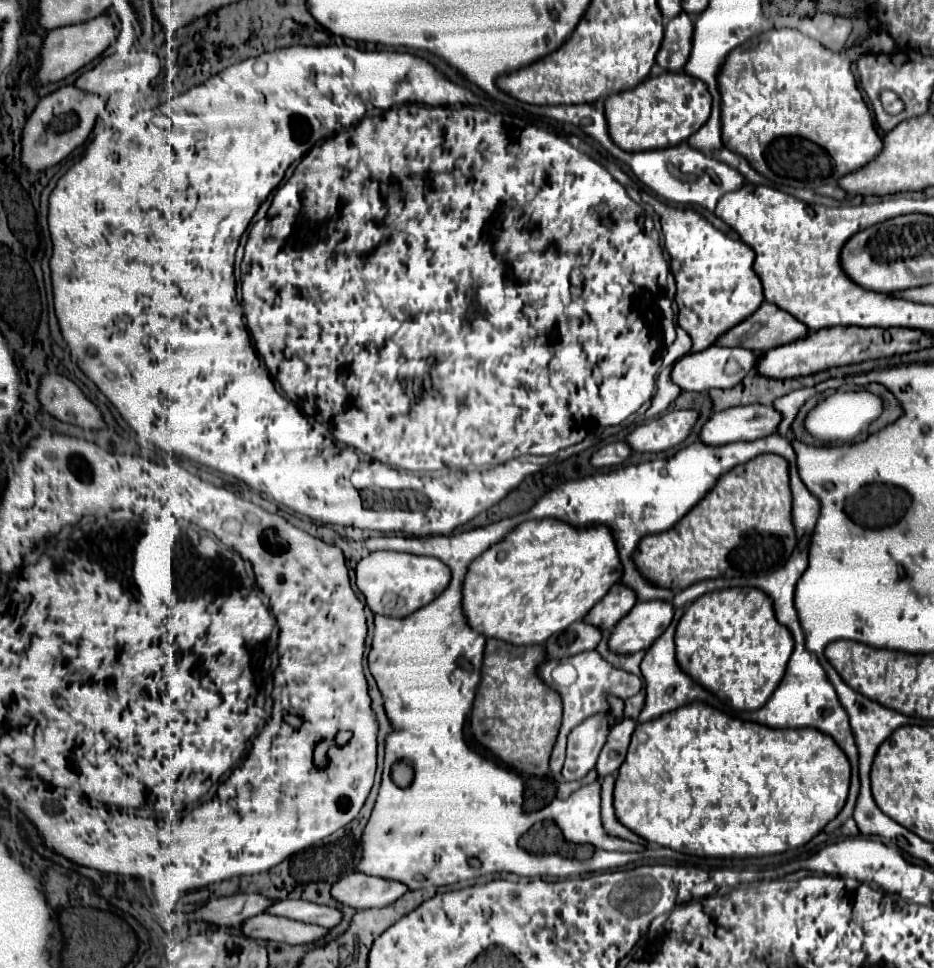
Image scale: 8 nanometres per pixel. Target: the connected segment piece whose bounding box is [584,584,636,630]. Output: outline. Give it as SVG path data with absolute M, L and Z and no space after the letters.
M614 584L614 588L610 588L610 592L586 614L584 622L600 630L612 630L618 624L618 620L632 610L634 604L636 604L634 592L624 584L618 586Z

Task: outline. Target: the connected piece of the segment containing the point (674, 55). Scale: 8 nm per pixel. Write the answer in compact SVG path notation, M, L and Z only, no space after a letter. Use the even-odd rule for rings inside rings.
M684 12L672 18L666 24L666 32L664 32L662 48L658 50L656 56L656 64L668 72L680 72L692 50L692 32L694 32L694 24Z

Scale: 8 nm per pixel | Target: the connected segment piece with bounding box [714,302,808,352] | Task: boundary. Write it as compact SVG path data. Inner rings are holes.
M764 302L752 316L730 328L730 332L718 336L714 344L764 352L780 344L790 344L798 338L804 338L806 334L808 328L802 322L798 322L794 316L780 310L778 306Z

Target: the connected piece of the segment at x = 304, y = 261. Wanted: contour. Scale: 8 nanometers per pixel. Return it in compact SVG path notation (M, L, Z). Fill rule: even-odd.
M288 46L288 48L278 48L278 50L274 50L274 52L264 52L264 54L260 54L260 56L256 56L256 58L248 58L248 60L244 60L244 62L238 62L238 64L234 64L234 66L230 66L230 68L226 68L226 70L222 70L222 72L220 72L220 74L216 74L216 76L212 76L212 78L208 78L208 80L206 80L206 82L204 82L204 84L200 84L200 86L196 86L196 88L190 88L190 90L188 90L188 92L186 92L186 94L182 94L182 96L176 96L176 98L174 98L174 100L170 100L170 102L166 102L166 104L164 104L164 106L162 106L162 114L166 114L166 116L168 116L168 118L170 118L170 122L172 122L172 126L170 126L170 128L168 128L168 130L160 130L160 128L158 128L158 126L154 126L154 124L152 124L152 120L150 120L150 118L152 118L152 114L154 114L154 110L150 110L150 112L138 112L138 114L136 114L136 116L134 116L134 118L132 118L132 120L130 120L130 122L128 122L128 126L126 126L126 128L122 128L122 130L118 130L118 132L116 132L116 134L114 134L114 136L112 136L112 140L110 140L110 144L108 144L108 146L104 146L104 148L98 148L98 150L92 150L92 152L88 152L88 156L84 156L84 158L82 158L82 160L80 160L80 162L76 162L76 164L74 164L74 166L72 166L72 168L70 168L70 170L68 170L68 172L66 172L66 174L64 174L64 176L62 176L62 178L60 178L60 180L58 180L58 184L56 184L56 188L54 188L54 190L52 190L52 194L50 194L50 198L48 198L48 228L50 228L50 238L52 238L52 258L50 258L50 270L52 270L52 284L54 284L54 310L56 310L56 316L58 316L58 324L60 324L60 328L62 328L62 336L64 336L64 340L66 340L66 346L68 346L68 352L70 352L70 356L74 356L74 358L76 358L76 366L78 366L78 368L80 368L80 370L82 370L82 372L84 372L84 374L86 374L86 376L88 376L88 378L90 378L90 380L92 380L92 382L94 382L94 384L96 384L96 386L98 386L98 390L100 390L100 392L102 392L102 394L104 394L104 396L106 396L106 398L108 398L108 400L110 400L110 402L112 402L112 404L114 404L114 406L116 406L116 408L118 408L118 412L120 412L120 416L122 416L122 418L124 418L124 420L126 420L126 422L128 422L128 426L130 426L130 428L132 428L132 430L136 430L136 434L144 434L144 436L146 436L146 440L150 440L150 442L152 442L152 444L156 444L156 446L158 446L158 448L162 448L162 450L166 450L166 452L176 452L176 454L182 454L182 456L186 456L186 458L192 458L192 460L196 460L196 462L200 462L200 464L204 464L204 466L210 466L210 468L214 468L214 470L220 470L220 472L224 472L224 474L230 474L230 476L234 476L234 478L238 478L238 480L242 480L242 482L246 482L246 484L248 484L248 486L252 486L252 488L254 488L254 490L258 490L258 492L262 492L262 494L268 494L268 496L272 496L272 498L274 498L274 500L276 500L276 502L280 502L280 504L284 504L284 506L288 506L288 508L292 508L292 510L294 510L294 512L300 512L300 514L304 514L304 516L308 516L308 518L312 518L312 520L318 520L318 522L322 522L322 524L338 524L338 526L356 526L356 528L370 528L370 530L380 530L380 532L392 532L392 534L396 534L396 532L400 532L400 534L406 534L406 536L436 536L436 534L450 534L450 532L452 532L452 530L454 530L454 528L456 528L456 526L460 526L460 524L466 524L466 522L468 522L468 520L472 520L472 518L474 518L474 516L478 516L478 514L480 514L480 512L484 512L484 510L488 510L488 508L492 508L492 506L494 506L494 505L495 505L495 504L497 504L497 503L498 503L498 502L500 502L500 501L501 501L501 500L502 500L502 498L504 498L504 496L506 496L506 494L508 494L508 492L510 492L510 490L514 490L514 488L516 488L516 486L518 486L518 484L520 484L520 482L522 482L522 480L524 480L524 478L526 478L526 477L528 477L528 476L529 476L529 475L532 475L532 474L535 474L535 473L537 473L537 472L538 472L538 471L540 471L540 470L542 470L542 468L544 468L544 466L546 466L546 465L547 465L547 464L548 464L548 463L550 463L550 462L551 462L551 461L553 461L553 460L554 460L554 458L555 458L555 456L556 456L556 452L558 452L558 450L562 450L562 448L568 448L568 446L574 446L574 444L578 444L578 442L582 442L582 440L584 440L584 438L586 438L586 436L588 436L588 434L590 434L590 432L594 432L594 424L596 424L596 426L602 426L602 428L606 428L606 426L616 426L616 424L620 424L620 422L622 422L622 420L626 420L626 418L628 418L628 416L630 416L630 414L634 414L634 412L636 412L636 410L638 410L638 408L640 408L640 406L642 406L642 404L646 404L646 402L648 402L648 400L650 400L650 398L652 398L652 402L650 402L650 408L648 408L648 418L655 418L655 417L657 417L657 416L658 416L658 415L659 415L659 414L661 414L661 413L662 413L662 412L663 412L663 411L665 411L665 410L666 410L666 408L668 408L668 404L670 404L670 402L672 402L672 400L674 400L674 398L676 398L676 396L678 396L678 394L680 394L680 390L678 390L678 388L676 388L676 386L674 386L674 384L672 384L672 382L670 382L670 368L664 368L664 369L663 369L663 370L660 370L660 366L662 366L662 352L664 352L664 342L666 342L666 346L668 346L668 344L670 344L670 342L672 342L672 340L674 340L674 338L676 338L676 332L674 332L674 312L672 312L672 304L670 304L670 300L668 300L668 296L666 296L666 290L664 290L664 286L666 286L666 276L668 276L668 264L666 264L666 260L664 260L664 252L662 252L662 244L660 244L660 236L658 236L658 232L656 232L656 228L654 228L654 220L652 220L652 216L650 216L650 214L646 214L646 212L644 212L644 214L642 214L642 208L640 208L640 206L638 206L638 204L636 204L636 202L634 202L634 200L630 200L630 198L628 198L628 194L626 194L626 190L624 190L624 186L622 186L622 184L620 184L620 182L616 182L616 180L614 180L614 178L612 178L612 176L610 176L610 172L608 172L608 170L607 170L607 169L606 169L606 168L605 168L605 167L603 167L603 166L602 166L602 165L601 165L601 164L600 164L600 163L599 163L599 162L598 162L598 161L596 161L596 160L592 160L592 158L590 158L590 156L584 156L584 154L582 154L582 152L578 152L578 150L576 150L576 148L574 148L574 146L570 146L570 144L568 144L568 140L567 140L567 139L566 139L566 138L564 138L564 137L562 137L562 136L559 136L559 135L557 135L557 134L555 134L555 133L552 133L552 132L549 132L549 131L547 131L547 130L542 130L542 128L536 128L536 126L530 126L530 124L526 124L526 122L524 122L524 120L520 120L520 118L514 118L514 116L504 116L504 114L490 114L490 112L486 112L486 110L472 110L472 108L460 108L460 110L452 110L452 108L440 108L440 106L448 106L448 104L466 104L466 106L472 106L472 104L474 104L474 102L476 102L476 96L474 96L474 94L472 94L472 92L470 92L470 90L468 90L468 88L464 88L464 86L458 86L458 84L452 84L452 82L450 82L450 80L446 80L446 78L444 78L444 76L442 76L442 74L440 74L440 72L438 72L438 70L436 70L436 68L434 68L434 66L430 66L430 64L428 64L428 62L426 62L426 60L422 60L422 58L416 58L416 56L412 56L412 54L402 54L402 52L390 52L390 50L386 50L386 52L360 52L360 50L356 50L356 48L350 48L350 46ZM374 108L378 108L378 110L386 110L386 108L390 108L390 110L386 110L386 112L384 112L384 116L380 116L380 118L378 118L378 116L368 116L368 118L364 118L364 114L366 114L366 112L368 112L368 110L374 110ZM298 158L302 158L302 162L300 162L300 164L298 164L298 166L296 166L296 170L294 170L294 174L292 174L292 178L290 178L290 180L288 180L288 182L286 182L286 184L284 184L284 186L280 186L280 188L278 188L278 192L276 192L276 194L274 194L274 198L272 198L272 204L270 204L270 210L268 210L268 214L266 214L266 218L262 218L262 220L260 220L260 222L256 222L256 224L254 224L254 228L252 228L252 234L250 234L250 238L248 238L248 244L246 244L246 252L244 252L244 262L242 262L242 306L240 306L240 302L238 302L238 298L236 298L236 278L234 278L234 256L236 256L236 248L238 248L238 244L240 244L240 238L242 238L242 234L244 234L244 232L246 232L246 228L248 228L248 224L250 224L250 222L252 222L252 218L254 218L254 214L256 214L256 212L258 212L258 208L260 208L260 204L262 204L262 202L264 202L264 200L266 200L266 198L268 198L268 196L270 196L270 194L272 194L272 190L274 190L274 188L276 188L276 186L278 186L278 184L280 184L280 182L282 182L282 178L284 178L284 174L286 174L286 170L288 170L288 168L290 168L290 164L292 164L292 162L294 162L294 160L298 160ZM396 190L398 190L398 228L394 228L394 218L396 218L396 212L394 212L394 208L396 208ZM244 316L246 316L246 324L248 324L248 328L250 328L250 334L252 334L252 338L254 338L254 342L256 342L256 348L258 348L258 352L260 352L260 356L262 356L262 358L264 358L264 362L266 362L266 366L268 366L268 372L266 372L266 370L264 370L264 368L262 368L262 366L260 366L260 358L258 358L258 354L256 354L256 350L254 350L254 346L252 346L252 340L250 340L250 334L248 334L248 328L246 328L246 324L244 324ZM272 376L274 376L274 378L276 378L276 380L278 380L278 382L280 382L280 384L282 384L282 388L284 388L284 392L286 392L286 396L288 396L288 398L284 398L284 396L282 396L282 394L278 394L278 392L276 392L276 386L274 386L274 380L272 380ZM362 492L370 492L370 508L366 508L366 502L364 502L364 496L362 496ZM406 500L428 500L428 502L426 502L426 504L414 504L414 506L412 506L412 504L410 504L410 508L408 508L408 506L406 506Z

